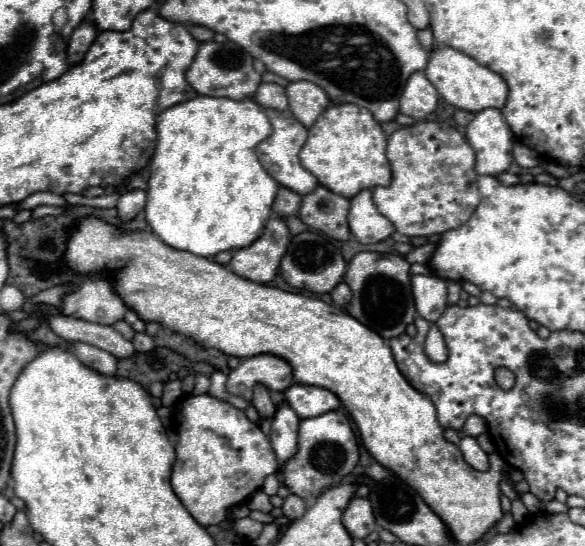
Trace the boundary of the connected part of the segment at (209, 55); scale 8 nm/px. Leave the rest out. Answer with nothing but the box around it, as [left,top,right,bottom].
[186,40,260,100]

